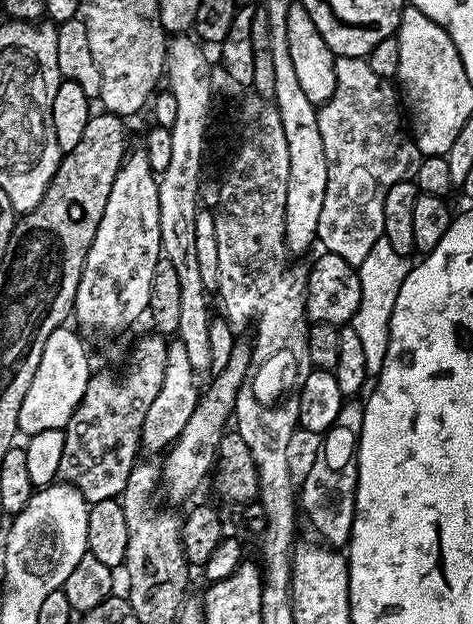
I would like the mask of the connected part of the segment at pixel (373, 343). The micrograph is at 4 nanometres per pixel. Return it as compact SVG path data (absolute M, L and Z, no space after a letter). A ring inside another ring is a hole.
M384 236L371 247L367 258L358 267L360 277L359 307L353 314L349 325L355 329L359 341L362 342L363 353L366 355L367 377L375 379L382 371L386 359L387 341L390 339L390 323L392 310L399 288L406 280L407 273L412 267L410 258L395 252L391 243Z

